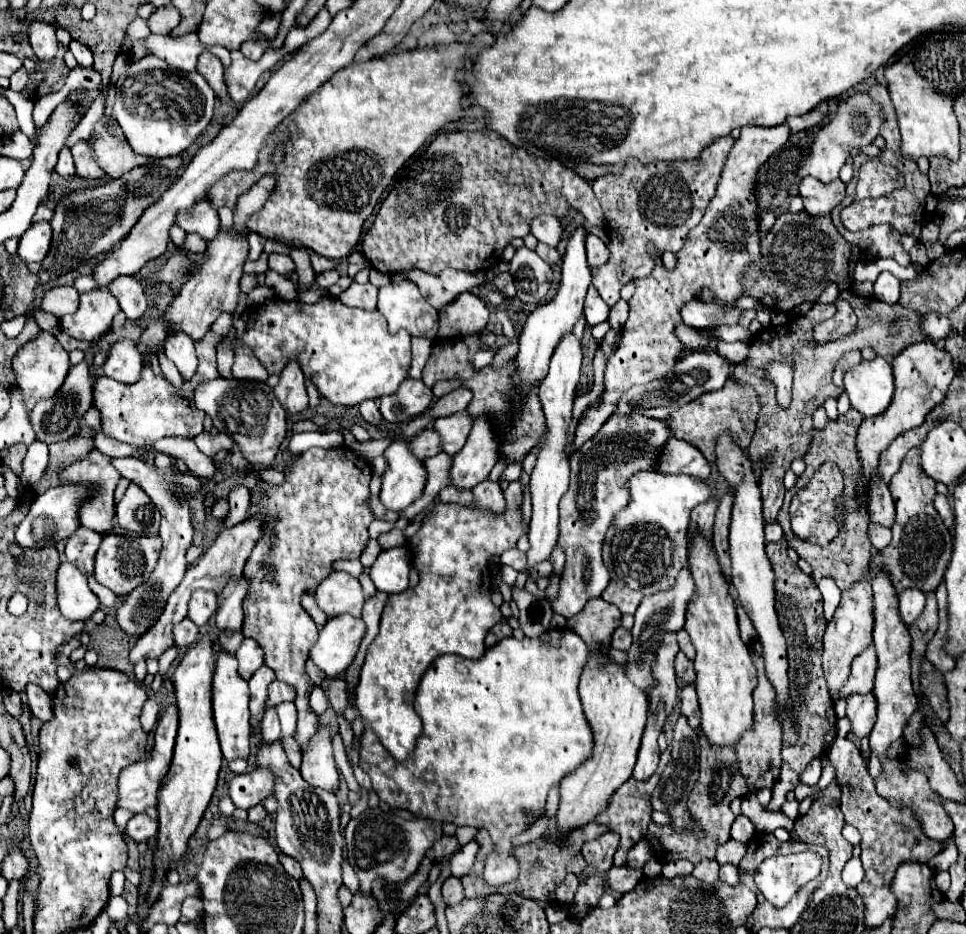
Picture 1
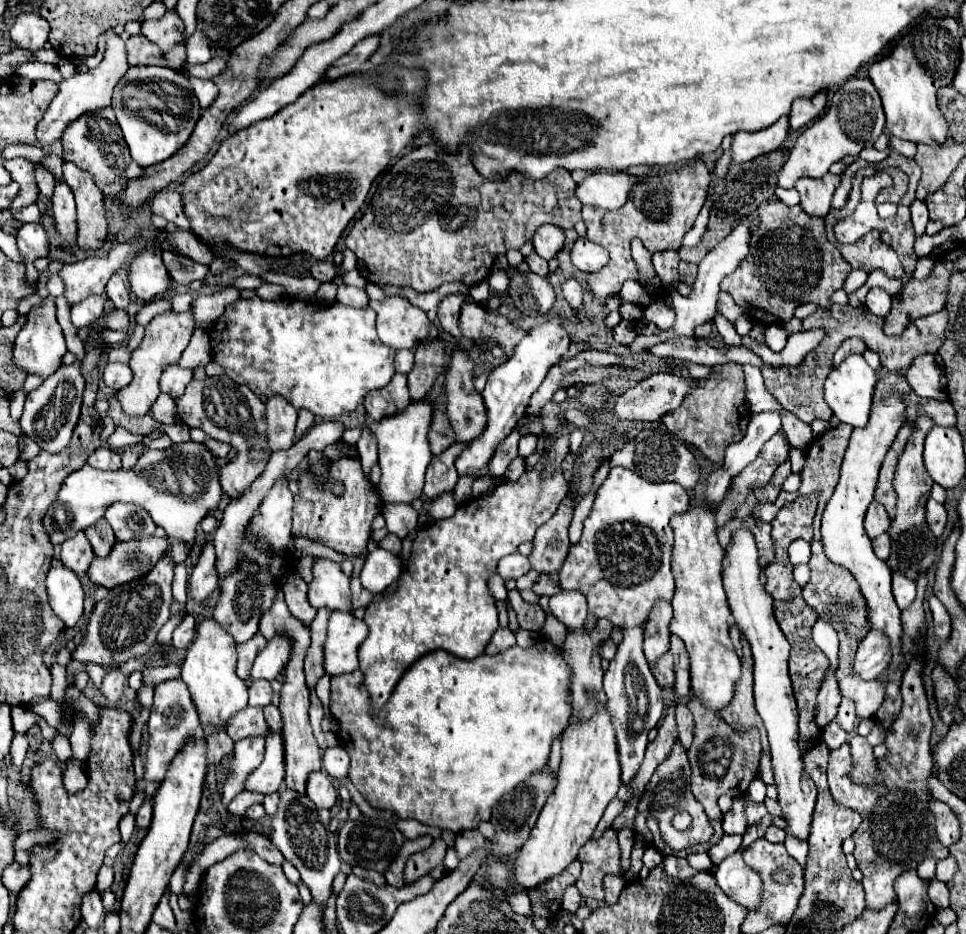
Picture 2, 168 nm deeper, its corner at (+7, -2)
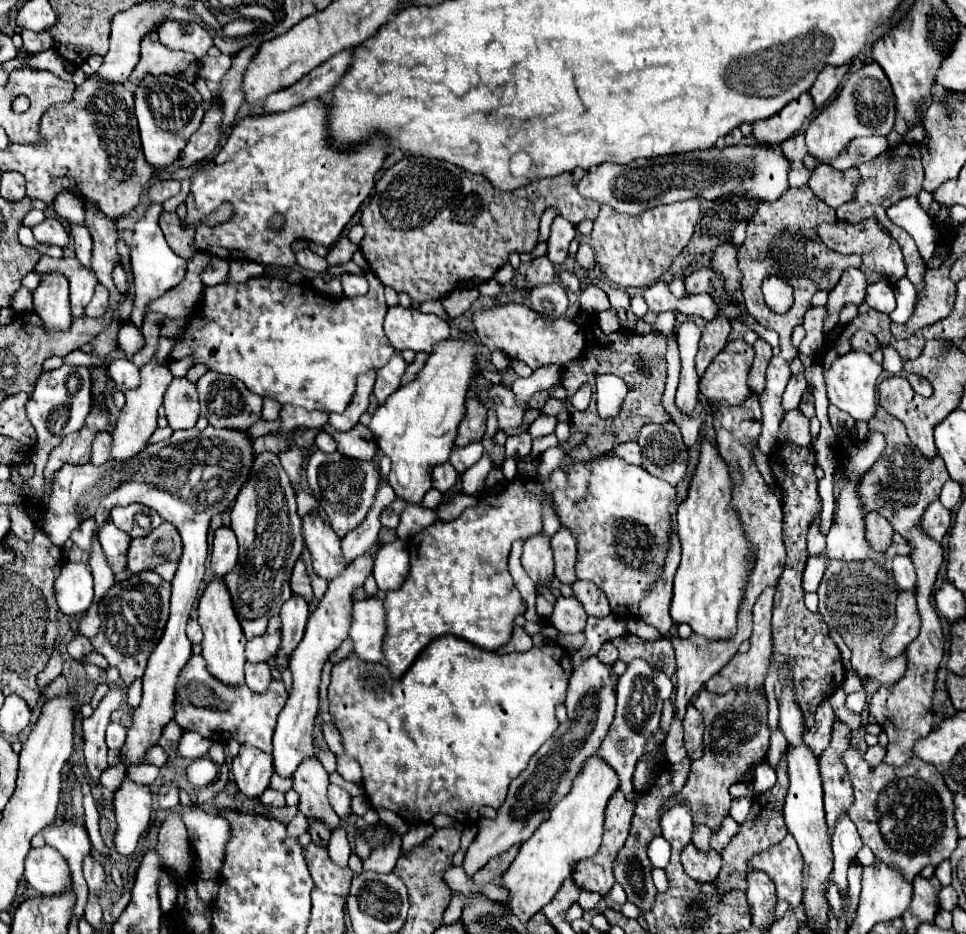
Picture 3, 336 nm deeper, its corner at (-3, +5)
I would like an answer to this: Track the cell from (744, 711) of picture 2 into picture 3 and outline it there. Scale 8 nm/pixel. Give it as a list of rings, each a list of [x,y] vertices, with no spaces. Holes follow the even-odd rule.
[[[774,586],[766,588],[760,598],[754,604],[754,632],[750,636],[750,650],[746,654],[734,654],[734,658],[730,660],[730,664],[726,664],[718,674],[714,674],[708,684],[706,690],[708,692],[716,692],[716,694],[724,694],[736,686],[748,686],[748,688],[756,688],[764,684],[764,676],[770,664],[770,656],[772,656],[772,636],[770,636],[770,614],[772,614],[772,596],[774,596]]]

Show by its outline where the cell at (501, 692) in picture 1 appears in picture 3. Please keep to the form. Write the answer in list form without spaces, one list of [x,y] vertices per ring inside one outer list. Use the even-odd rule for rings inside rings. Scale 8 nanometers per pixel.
[[[444,634],[436,640],[432,640],[424,652],[416,658],[416,662],[400,676],[400,678],[392,678],[390,674],[382,674],[382,666],[378,664],[368,664],[364,660],[360,660],[356,654],[350,654],[348,658],[340,660],[334,668],[332,668],[332,680],[328,686],[328,712],[332,714],[332,722],[338,728],[340,736],[342,736],[342,746],[344,752],[354,758],[360,768],[362,768],[362,788],[366,798],[370,800],[370,804],[380,810],[392,810],[394,814],[398,814],[400,818],[404,818],[408,824],[416,824],[416,822],[430,822],[430,818],[434,814],[448,814],[448,816],[458,816],[460,824],[474,824],[478,820],[478,808],[482,806],[490,806],[490,808],[498,808],[508,792],[510,782],[524,770],[524,766],[528,766],[530,756],[554,734],[554,730],[558,728],[558,720],[554,716],[554,708],[556,704],[562,704],[566,698],[566,688],[568,688],[568,678],[570,678],[570,670],[572,670],[572,662],[570,656],[566,654],[564,648],[560,646],[542,646],[542,648],[532,648],[524,654],[496,654],[496,652],[488,652],[482,650],[454,634]]]

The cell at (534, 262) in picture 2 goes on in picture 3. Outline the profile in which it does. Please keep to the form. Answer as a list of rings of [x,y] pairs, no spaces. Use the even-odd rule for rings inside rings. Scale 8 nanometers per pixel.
[[[540,256],[526,268],[526,290],[532,292],[536,286],[550,284],[554,278],[556,278],[556,270],[552,262],[548,262],[546,256]]]

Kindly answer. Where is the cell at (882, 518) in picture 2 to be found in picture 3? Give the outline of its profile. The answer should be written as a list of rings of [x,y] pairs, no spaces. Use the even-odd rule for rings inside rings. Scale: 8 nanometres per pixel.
[[[870,512],[866,516],[866,540],[876,552],[886,552],[886,548],[892,544],[892,526],[888,520],[876,512]]]

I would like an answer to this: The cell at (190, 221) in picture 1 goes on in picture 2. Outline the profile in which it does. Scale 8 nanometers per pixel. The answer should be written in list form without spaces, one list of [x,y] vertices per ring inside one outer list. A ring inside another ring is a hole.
[[[160,191],[156,197],[150,201],[150,209],[156,215],[162,215],[166,221],[174,223],[178,229],[190,231],[190,221],[184,213],[184,203],[182,195],[176,191]]]

